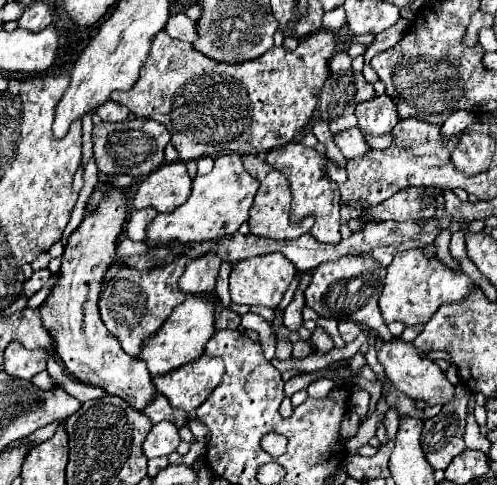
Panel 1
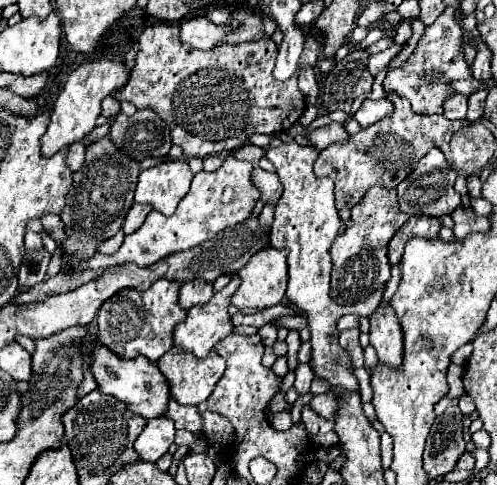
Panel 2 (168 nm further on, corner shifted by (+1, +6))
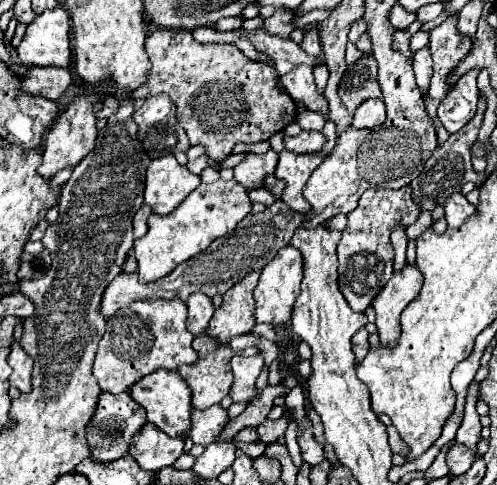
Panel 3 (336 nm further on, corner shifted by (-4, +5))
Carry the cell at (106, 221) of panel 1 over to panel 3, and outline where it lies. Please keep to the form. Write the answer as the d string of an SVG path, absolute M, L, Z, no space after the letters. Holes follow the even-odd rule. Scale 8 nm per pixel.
M156 370L154 374L150 374L148 378L138 382L138 386L130 390L130 396L146 410L148 422L156 424L168 436L182 436L182 438L186 438L186 434L192 428L192 424L190 424L192 394L190 394L188 384L182 380L182 376L178 372Z

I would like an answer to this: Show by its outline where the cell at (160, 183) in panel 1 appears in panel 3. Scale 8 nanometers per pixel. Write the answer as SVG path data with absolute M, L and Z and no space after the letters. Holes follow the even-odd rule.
M166 154L162 158L152 160L146 170L144 204L148 204L154 214L170 214L198 184L200 184L200 176L192 174L186 166L180 166L172 154Z

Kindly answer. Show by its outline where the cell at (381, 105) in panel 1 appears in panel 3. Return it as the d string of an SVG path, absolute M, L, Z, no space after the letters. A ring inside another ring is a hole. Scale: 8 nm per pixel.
M366 100L354 110L354 120L352 128L374 128L380 126L386 118L386 106L384 102L378 100Z

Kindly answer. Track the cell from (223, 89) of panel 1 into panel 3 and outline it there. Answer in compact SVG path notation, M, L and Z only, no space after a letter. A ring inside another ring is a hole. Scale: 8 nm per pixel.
M160 28L146 38L146 54L152 62L150 80L134 92L134 98L150 98L162 92L168 94L176 104L176 118L186 130L190 144L204 146L208 150L208 156L216 162L232 156L236 144L254 144L268 140L272 134L282 132L290 122L296 120L294 100L276 88L276 68L262 62L252 62L232 44L200 44L194 42L190 32L172 32Z

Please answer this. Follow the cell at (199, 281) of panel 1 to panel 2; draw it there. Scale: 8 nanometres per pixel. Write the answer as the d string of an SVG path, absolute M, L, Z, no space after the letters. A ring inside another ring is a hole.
M205 279L187 281L179 289L179 303L183 305L183 309L189 309L191 305L207 303L211 297L213 297L213 283Z

